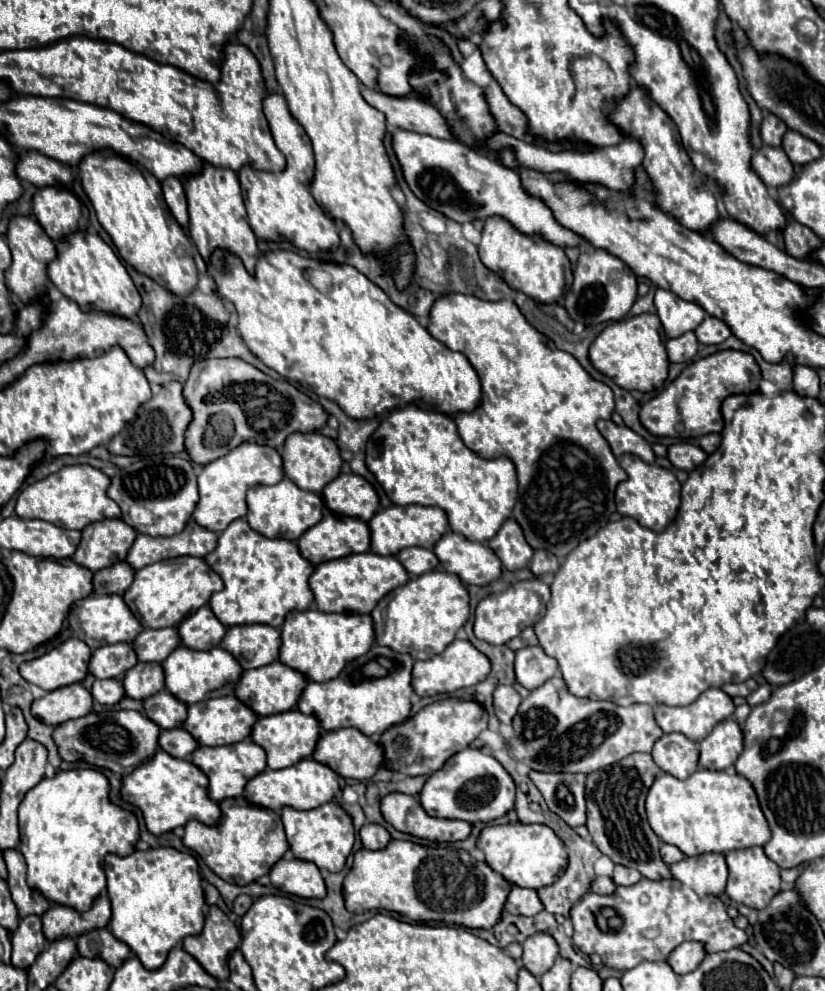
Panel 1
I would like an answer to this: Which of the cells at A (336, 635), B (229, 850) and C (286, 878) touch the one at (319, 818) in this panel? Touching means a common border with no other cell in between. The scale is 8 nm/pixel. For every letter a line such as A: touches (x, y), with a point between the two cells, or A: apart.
A: apart
B: touches (284, 831)
C: touches (306, 860)

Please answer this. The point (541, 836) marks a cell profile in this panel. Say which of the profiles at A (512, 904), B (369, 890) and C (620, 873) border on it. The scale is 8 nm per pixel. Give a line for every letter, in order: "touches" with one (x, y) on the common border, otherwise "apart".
A: touches (526, 887)
B: touches (498, 872)
C: apart

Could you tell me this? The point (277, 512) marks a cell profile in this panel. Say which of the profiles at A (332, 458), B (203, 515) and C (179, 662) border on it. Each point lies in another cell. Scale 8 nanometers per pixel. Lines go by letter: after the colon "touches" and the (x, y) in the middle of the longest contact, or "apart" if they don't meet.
A: touches (299, 486)
B: touches (255, 485)
C: apart

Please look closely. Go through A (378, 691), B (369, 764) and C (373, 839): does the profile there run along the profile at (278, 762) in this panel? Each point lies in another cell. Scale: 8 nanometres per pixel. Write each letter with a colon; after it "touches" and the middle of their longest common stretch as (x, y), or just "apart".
A: touches (313, 716)
B: touches (317, 743)
C: apart

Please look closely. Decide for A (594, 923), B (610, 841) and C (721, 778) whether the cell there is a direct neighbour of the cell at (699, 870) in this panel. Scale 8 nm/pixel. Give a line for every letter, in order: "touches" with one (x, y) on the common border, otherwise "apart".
A: touches (695, 890)
B: touches (670, 871)
C: touches (705, 852)

